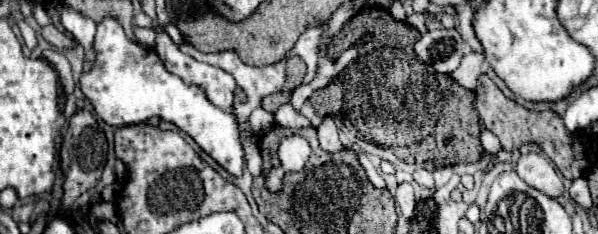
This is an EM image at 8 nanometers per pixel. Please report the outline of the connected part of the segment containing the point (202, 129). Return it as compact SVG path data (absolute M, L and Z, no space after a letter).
M106 16L96 24L92 50L96 52L96 60L88 72L82 72L80 90L92 102L94 112L106 124L120 128L144 122L158 114L162 120L170 120L180 130L190 134L194 142L230 174L242 174L244 150L240 142L236 114L224 112L222 108L214 106L200 86L186 84L180 76L168 72L160 56L154 50L148 50L146 46L128 40L122 24L112 16Z

